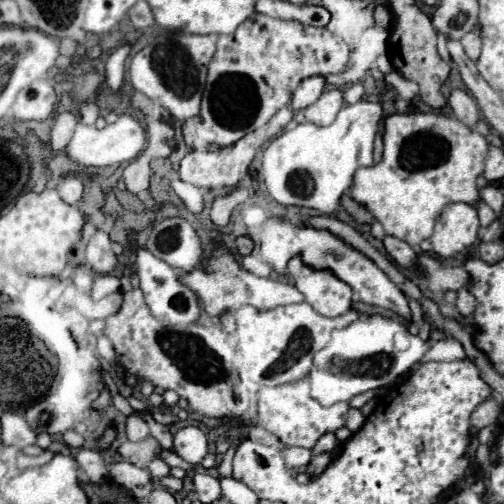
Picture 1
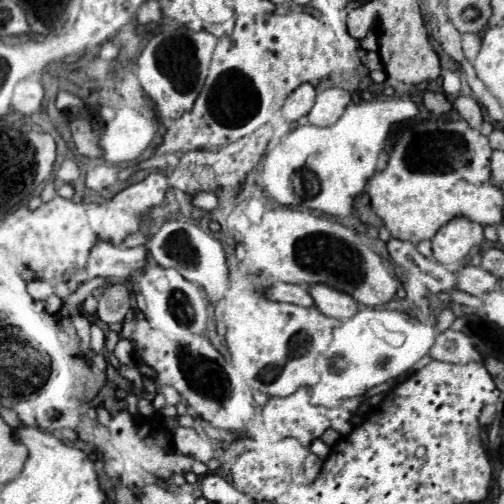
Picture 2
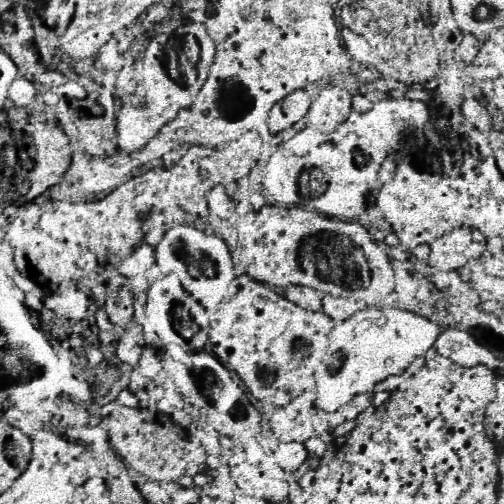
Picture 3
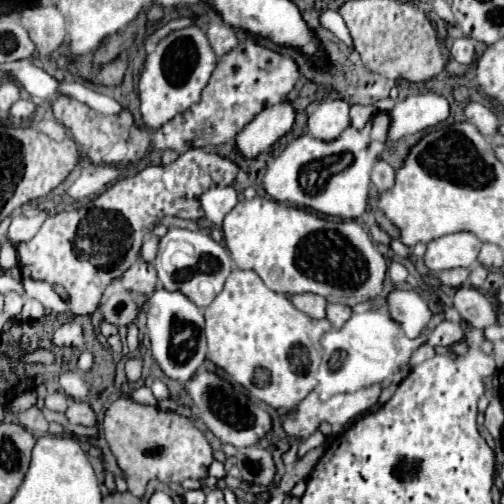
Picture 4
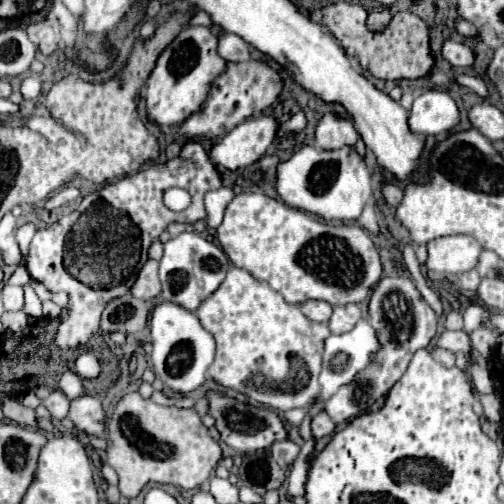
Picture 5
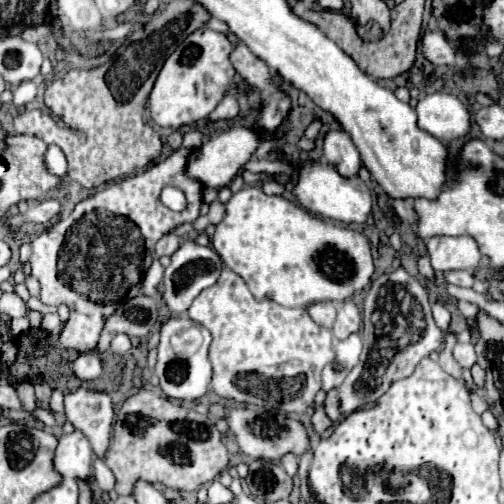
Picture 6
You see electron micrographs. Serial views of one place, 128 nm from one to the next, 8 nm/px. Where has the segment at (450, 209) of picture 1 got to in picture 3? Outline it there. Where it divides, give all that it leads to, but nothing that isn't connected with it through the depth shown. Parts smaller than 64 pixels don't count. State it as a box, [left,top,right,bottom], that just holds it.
[426,226,486,270]

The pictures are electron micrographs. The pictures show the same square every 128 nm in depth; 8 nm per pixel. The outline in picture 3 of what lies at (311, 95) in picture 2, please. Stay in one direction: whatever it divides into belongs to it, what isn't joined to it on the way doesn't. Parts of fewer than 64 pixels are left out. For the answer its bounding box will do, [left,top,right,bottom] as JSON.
[268,90,310,134]

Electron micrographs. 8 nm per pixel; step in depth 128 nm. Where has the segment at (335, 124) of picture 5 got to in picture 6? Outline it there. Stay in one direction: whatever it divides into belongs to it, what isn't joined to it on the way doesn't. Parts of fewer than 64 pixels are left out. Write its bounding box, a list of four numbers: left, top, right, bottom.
[324,130,360,178]

